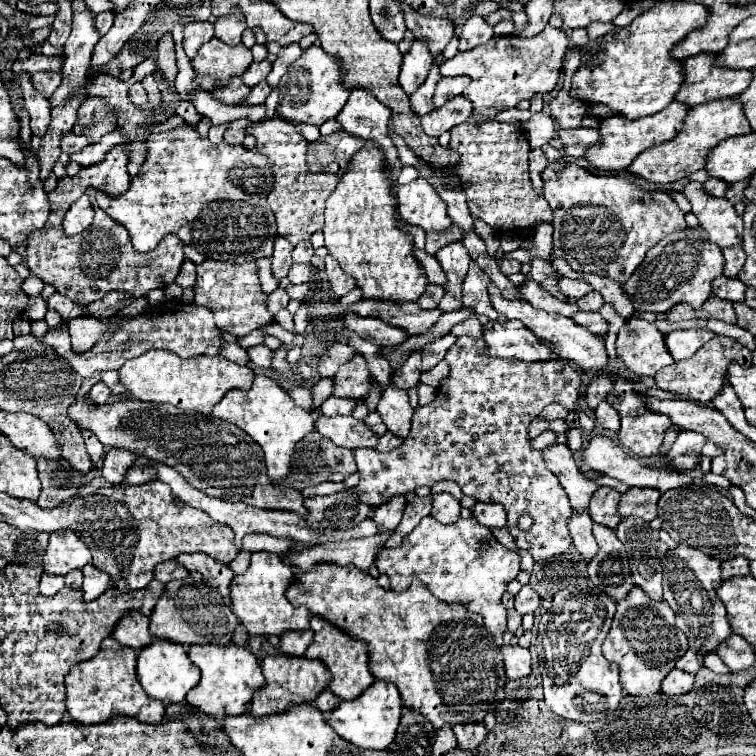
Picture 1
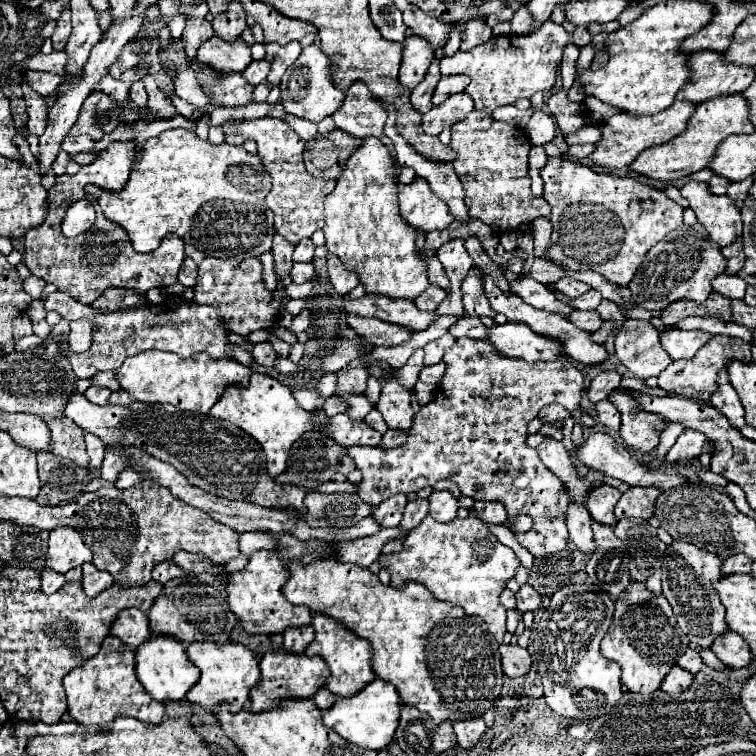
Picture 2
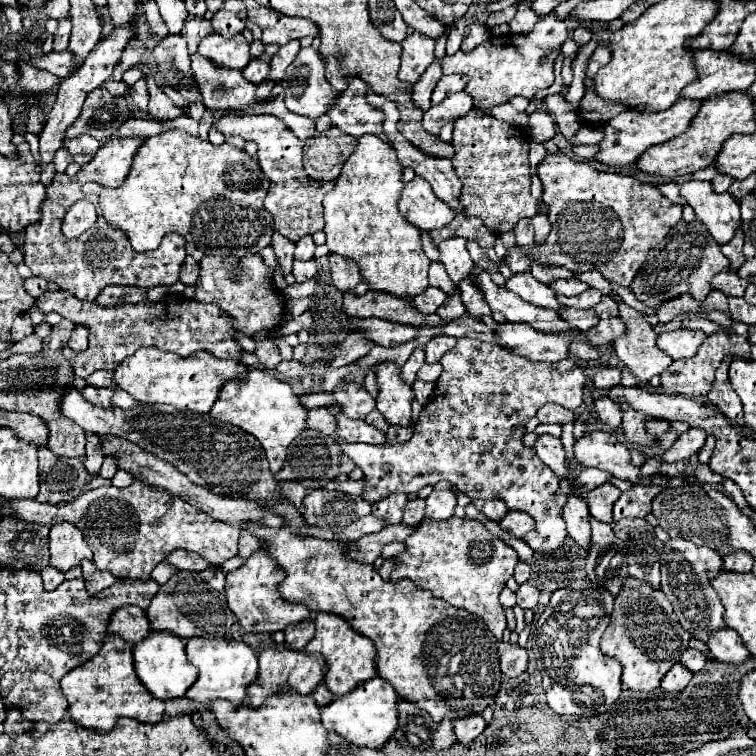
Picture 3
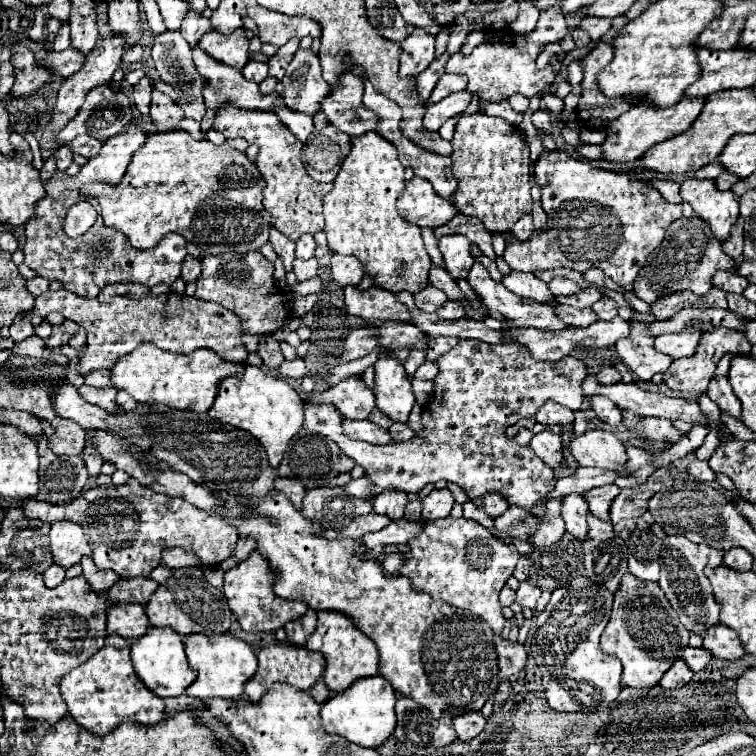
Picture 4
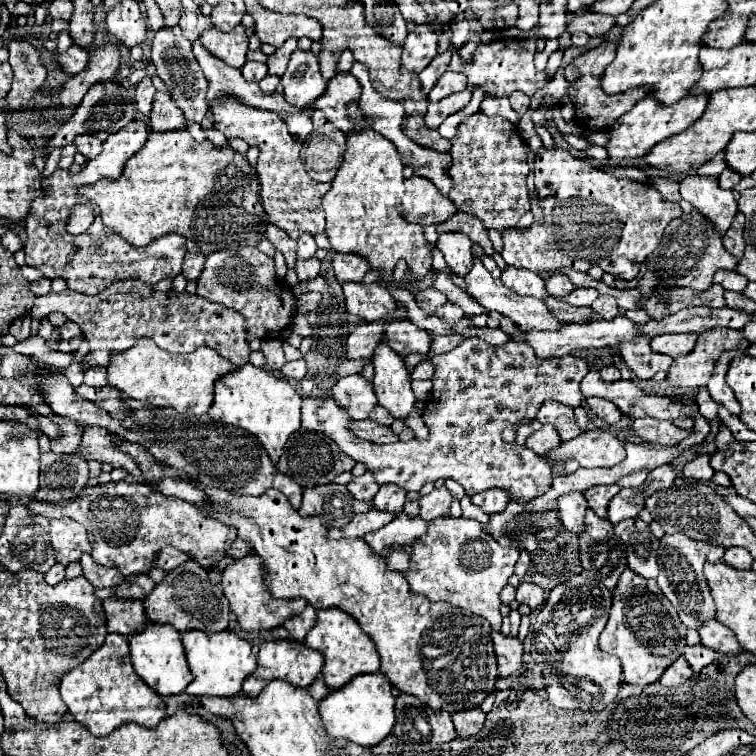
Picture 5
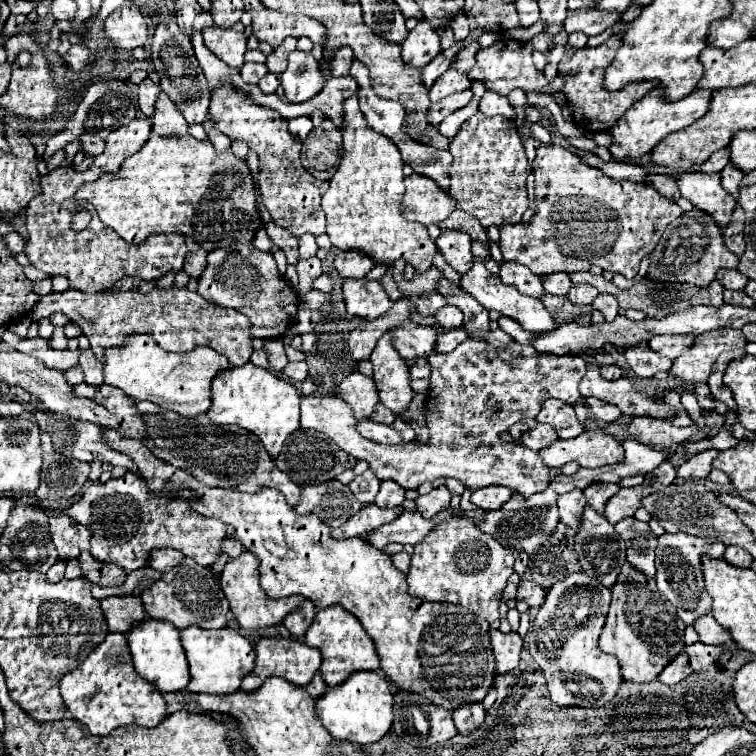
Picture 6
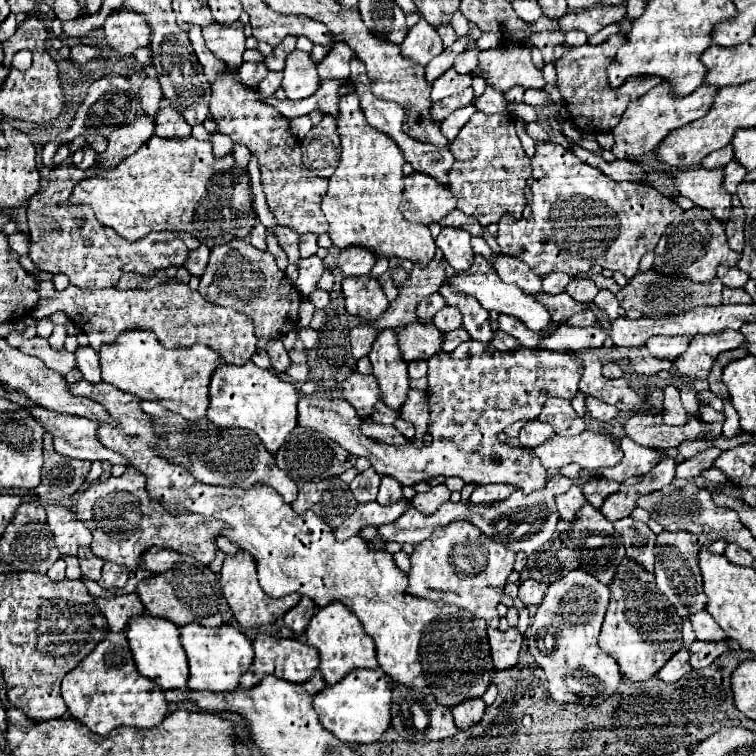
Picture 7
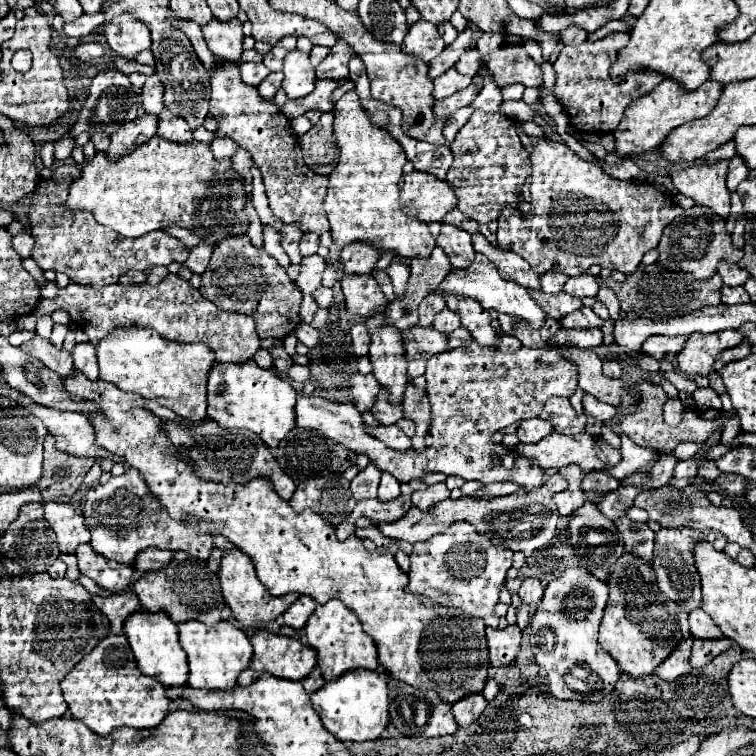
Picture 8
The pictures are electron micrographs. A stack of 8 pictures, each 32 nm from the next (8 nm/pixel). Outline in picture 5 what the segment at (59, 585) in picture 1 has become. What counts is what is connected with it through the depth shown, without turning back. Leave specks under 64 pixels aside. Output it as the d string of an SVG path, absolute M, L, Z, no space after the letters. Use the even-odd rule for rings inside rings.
M54 564L46 574L44 574L44 580L50 584L50 586L56 586L58 582L64 580L64 566L62 564Z

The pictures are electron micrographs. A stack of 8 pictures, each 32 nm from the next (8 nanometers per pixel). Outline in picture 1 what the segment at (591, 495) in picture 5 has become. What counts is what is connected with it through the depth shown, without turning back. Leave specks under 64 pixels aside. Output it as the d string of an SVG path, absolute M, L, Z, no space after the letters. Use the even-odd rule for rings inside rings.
M598 488L590 500L588 514L592 516L594 522L608 528L616 528L622 520L618 514L618 502L620 502L620 492L612 488Z

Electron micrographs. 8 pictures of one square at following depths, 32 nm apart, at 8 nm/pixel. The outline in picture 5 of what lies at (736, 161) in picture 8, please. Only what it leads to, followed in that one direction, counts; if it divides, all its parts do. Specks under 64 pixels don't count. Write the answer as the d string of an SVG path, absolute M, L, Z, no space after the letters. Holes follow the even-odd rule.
M726 168L720 176L718 176L718 184L720 184L720 188L722 190L734 190L734 186L740 182L740 174L736 174L736 172L732 172L730 168Z

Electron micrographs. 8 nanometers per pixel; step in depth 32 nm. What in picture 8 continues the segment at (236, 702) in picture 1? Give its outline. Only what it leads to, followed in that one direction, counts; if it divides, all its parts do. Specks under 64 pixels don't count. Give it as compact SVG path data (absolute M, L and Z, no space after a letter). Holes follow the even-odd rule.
M182 622L178 624L180 644L188 654L190 678L188 684L192 688L206 688L206 690L230 690L238 682L238 674L248 668L252 658L252 644L248 636L232 626L230 622L218 622L214 626L202 622Z

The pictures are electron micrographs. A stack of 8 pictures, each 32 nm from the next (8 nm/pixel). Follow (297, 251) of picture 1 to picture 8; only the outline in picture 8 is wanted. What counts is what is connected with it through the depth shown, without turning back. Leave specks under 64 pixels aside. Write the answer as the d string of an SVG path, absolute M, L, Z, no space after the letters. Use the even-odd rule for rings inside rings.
M314 232L302 234L300 254L302 254L302 256L312 256L312 254L316 254L316 250L318 250L318 236L316 236Z

